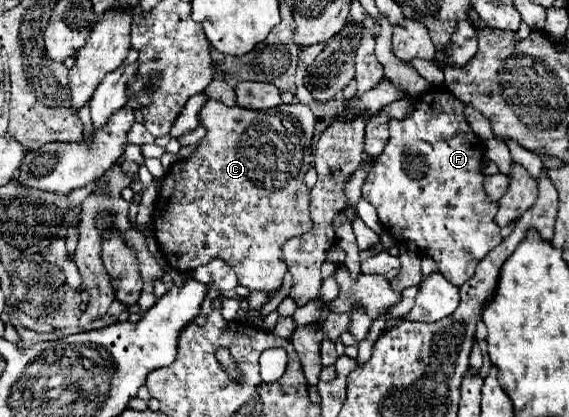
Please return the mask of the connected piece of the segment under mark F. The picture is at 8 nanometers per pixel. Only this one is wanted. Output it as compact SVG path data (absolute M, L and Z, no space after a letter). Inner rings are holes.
M431 89L419 97L411 117L403 121L391 119L389 143L375 159L363 185L363 197L377 209L387 233L403 245L413 245L421 255L433 257L439 273L457 287L467 281L479 261L503 241L499 225L495 223L499 203L491 201L483 189L483 143L467 125L463 109L465 105L447 89Z

